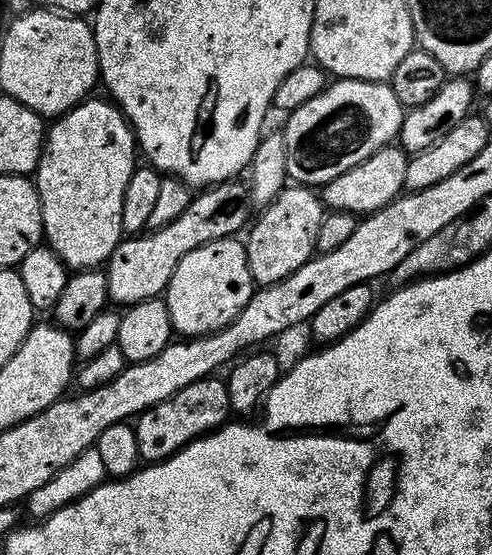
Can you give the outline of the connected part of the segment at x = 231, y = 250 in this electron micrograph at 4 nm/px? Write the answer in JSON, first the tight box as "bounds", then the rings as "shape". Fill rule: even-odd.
{"bounds":[162,238,254,338],"shape":[[[236,238],[211,240],[186,254],[174,266],[174,274],[162,293],[168,307],[173,333],[184,338],[205,336],[224,328],[250,302],[254,291],[250,266],[246,262],[246,250]]]}

